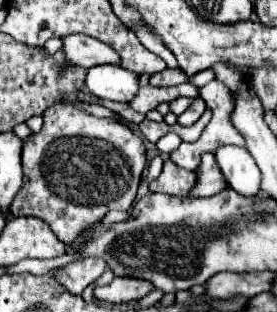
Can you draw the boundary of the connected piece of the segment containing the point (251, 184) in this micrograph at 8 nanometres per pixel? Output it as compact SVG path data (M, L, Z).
M235 145L219 147L215 159L231 189L235 189L239 195L249 195L249 197L259 195L261 171L245 147L235 147Z

